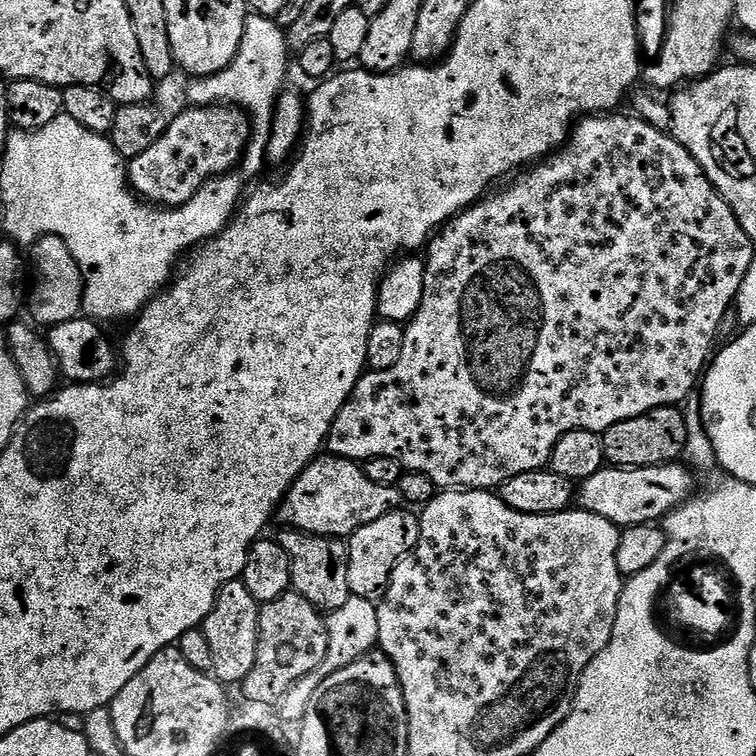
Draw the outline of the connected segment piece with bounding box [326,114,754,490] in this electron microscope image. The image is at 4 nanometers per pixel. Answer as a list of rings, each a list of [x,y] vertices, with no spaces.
[[[593,114],[583,117],[573,127],[568,143],[563,148],[553,152],[551,156],[545,156],[543,160],[531,165],[527,170],[521,171],[511,181],[513,184],[509,188],[501,187],[496,190],[501,190],[501,192],[493,191],[491,194],[485,195],[484,199],[479,200],[477,204],[465,208],[455,218],[448,221],[428,241],[426,245],[428,256],[426,255],[424,265],[426,290],[422,298],[422,306],[418,306],[418,310],[412,315],[412,319],[407,321],[404,329],[402,355],[399,356],[398,362],[394,362],[394,366],[390,366],[390,370],[378,370],[377,372],[368,370],[360,377],[359,382],[354,386],[354,390],[350,394],[350,398],[342,406],[342,410],[338,410],[338,414],[328,431],[326,448],[331,455],[357,462],[363,462],[370,458],[394,458],[405,470],[426,474],[436,483],[437,489],[440,490],[496,490],[499,489],[500,485],[518,474],[547,469],[548,459],[558,442],[558,438],[562,438],[562,434],[570,434],[570,430],[590,430],[602,434],[606,430],[610,430],[610,426],[614,426],[618,422],[638,418],[655,408],[671,408],[683,405],[689,399],[687,396],[692,391],[692,395],[697,391],[706,371],[706,365],[717,347],[716,335],[720,332],[720,323],[727,318],[728,312],[730,316],[733,311],[736,296],[739,294],[739,287],[742,286],[742,280],[746,277],[746,272],[750,270],[751,262],[754,259],[754,253],[752,253],[754,242],[748,237],[746,230],[742,230],[734,210],[730,210],[730,206],[722,198],[722,194],[718,194],[718,190],[712,185],[710,178],[702,170],[702,166],[698,166],[698,162],[692,157],[690,150],[682,147],[667,131],[654,127],[653,124],[649,124],[647,120],[641,120],[635,114],[629,114],[629,116],[616,115],[620,114]]]

